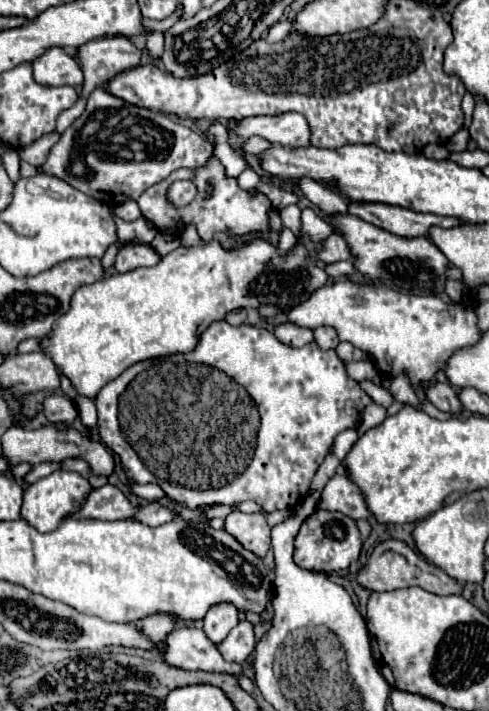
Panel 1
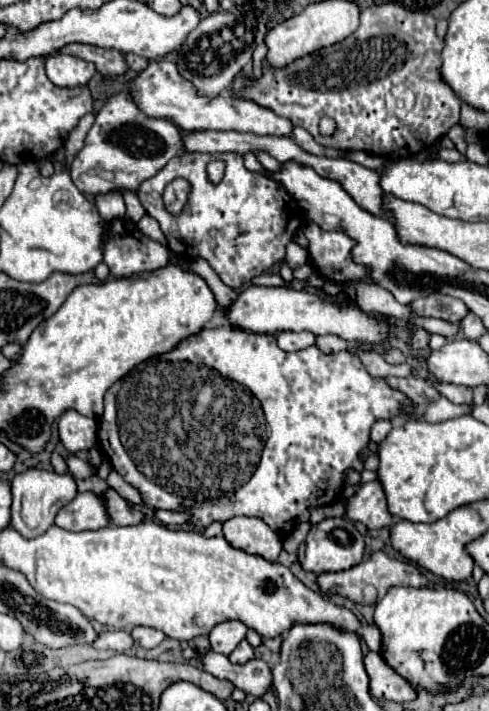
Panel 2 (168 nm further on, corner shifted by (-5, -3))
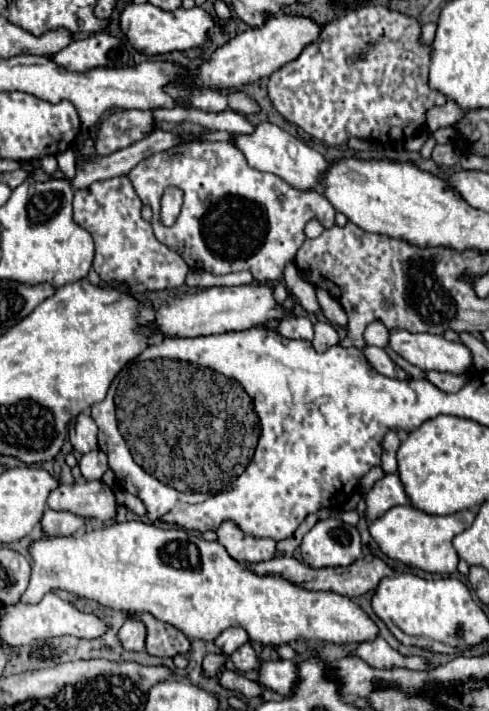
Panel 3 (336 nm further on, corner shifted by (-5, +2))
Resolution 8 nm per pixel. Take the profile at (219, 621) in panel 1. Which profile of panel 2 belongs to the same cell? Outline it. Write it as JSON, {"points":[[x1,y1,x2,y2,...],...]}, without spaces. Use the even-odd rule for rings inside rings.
{"points":[[223,621,215,625,213,631,209,633,211,649,229,655,241,643,241,639,245,639,245,631,247,627,241,621]]}

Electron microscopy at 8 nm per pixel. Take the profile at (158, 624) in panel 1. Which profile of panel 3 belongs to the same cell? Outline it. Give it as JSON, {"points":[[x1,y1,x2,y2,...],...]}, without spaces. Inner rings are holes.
{"points":[[127,620,119,628,117,640,129,652,141,652,145,648,145,626,139,620]]}

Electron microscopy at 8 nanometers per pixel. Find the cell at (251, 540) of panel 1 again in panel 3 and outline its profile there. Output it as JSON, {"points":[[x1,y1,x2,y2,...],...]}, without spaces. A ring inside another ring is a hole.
{"points":[[223,522,217,530,217,542,229,552,237,562,257,564,271,560,275,556,275,540,271,538,253,538,241,532,233,522]]}

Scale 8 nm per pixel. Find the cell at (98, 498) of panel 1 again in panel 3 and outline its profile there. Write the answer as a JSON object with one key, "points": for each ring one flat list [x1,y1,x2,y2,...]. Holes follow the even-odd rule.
{"points":[[45,510,43,520,39,524,41,524,41,532,45,536,71,536,85,526,85,520,71,512]]}

